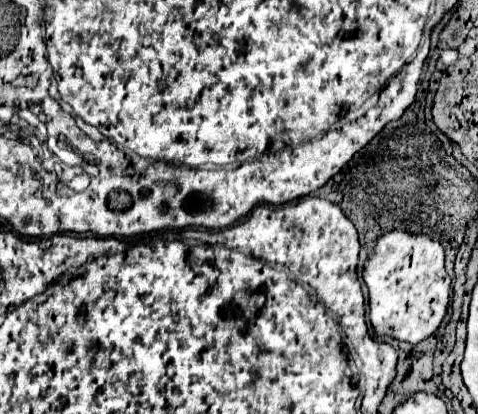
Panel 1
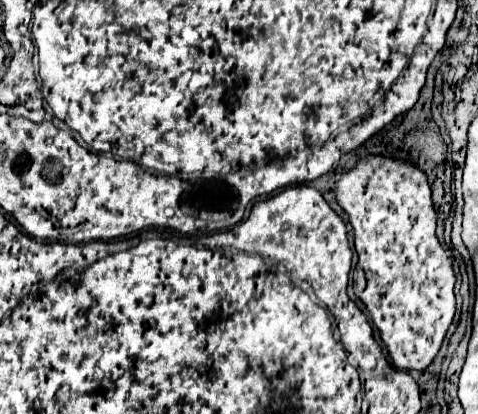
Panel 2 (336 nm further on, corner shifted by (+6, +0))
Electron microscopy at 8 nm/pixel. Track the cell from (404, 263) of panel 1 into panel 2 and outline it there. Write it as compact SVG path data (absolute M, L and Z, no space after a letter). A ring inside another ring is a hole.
M367 154L343 172L335 188L335 198L349 216L355 234L355 250L359 254L353 278L355 296L369 310L371 322L379 328L393 364L403 370L425 370L435 360L455 314L455 270L451 256L435 235L437 213L433 210L427 174L391 156Z

